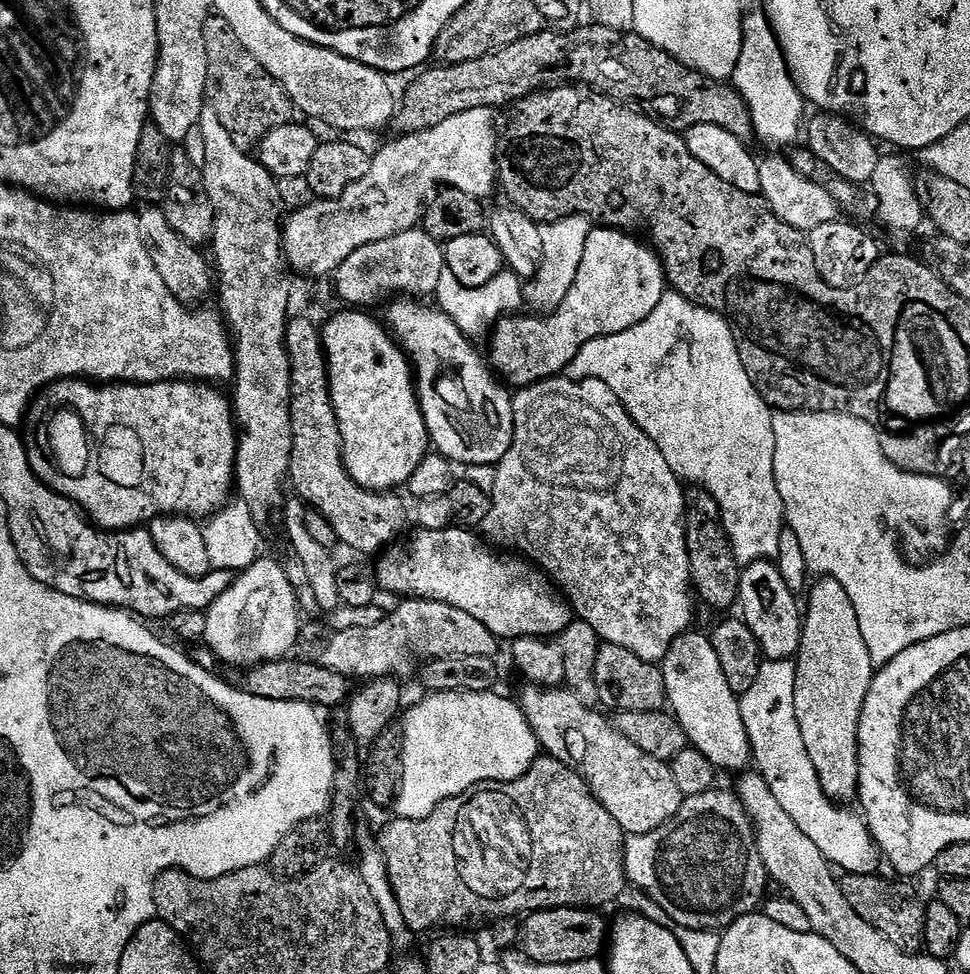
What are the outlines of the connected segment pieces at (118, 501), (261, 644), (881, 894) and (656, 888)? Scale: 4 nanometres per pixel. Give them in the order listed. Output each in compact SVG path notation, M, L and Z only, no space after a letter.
M79 378L75 380L55 380L54 383L49 384L47 388L43 388L42 391L37 392L36 399L32 401L32 407L29 408L26 417L27 427L32 427L34 431L27 433L26 443L28 446L28 457L30 458L30 466L34 470L34 474L38 474L38 478L46 486L50 486L58 494L62 494L68 500L72 500L80 507L80 511L92 521L93 524L98 528L105 529L110 532L123 532L130 528L138 528L147 525L149 522L156 519L157 516L171 516L176 513L179 516L187 516L189 518L211 518L224 507L225 504L229 503L230 497L234 492L234 481L236 479L236 441L238 439L238 425L236 422L235 415L232 411L232 401L227 395L224 396L219 392L219 387L213 386L208 382L197 382L194 380L163 380L157 384L122 384L119 382L89 382L81 380Z
M258 558L233 579L230 590L207 608L206 634L203 643L221 665L233 664L247 670L271 660L282 660L301 639L302 613L296 602L296 588L290 586L283 563Z
M844 874L839 877L838 883L842 894L846 894L846 902L858 910L874 930L881 932L883 936L889 936L904 952L919 953L924 946L924 927L926 926L926 904L920 896L911 888L911 883L891 884L883 880L883 875L853 876Z
M713 790L706 794L687 797L684 805L658 830L650 834L628 836L624 842L624 869L633 889L647 892L658 905L661 913L676 928L689 928L703 932L716 932L729 928L740 916L751 916L765 899L770 877L764 869L760 851L756 845L756 833L752 818L735 791Z

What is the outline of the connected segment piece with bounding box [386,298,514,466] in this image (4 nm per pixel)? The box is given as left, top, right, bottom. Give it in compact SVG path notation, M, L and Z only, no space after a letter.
M396 298L391 302L393 304L388 308L386 327L392 333L396 343L403 347L414 369L416 398L420 401L422 418L426 422L431 447L456 466L460 464L489 464L489 466L499 464L506 450L510 450L514 442L513 393L497 379L493 369L486 363L485 357L483 360L476 353L477 345L469 340L464 331L445 312L441 312L439 307L427 308L424 305L427 303L417 302L412 298Z

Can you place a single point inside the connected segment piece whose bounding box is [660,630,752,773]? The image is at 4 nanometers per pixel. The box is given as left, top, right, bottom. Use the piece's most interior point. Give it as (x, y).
(699, 696)

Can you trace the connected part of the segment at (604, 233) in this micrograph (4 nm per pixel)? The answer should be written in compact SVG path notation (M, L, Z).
M593 227L586 254L578 257L578 278L574 278L574 286L570 286L570 294L566 294L560 309L547 314L506 316L492 329L491 367L513 389L561 375L586 342L630 330L630 326L638 326L638 322L654 314L654 306L662 302L666 291L664 268L651 247L635 238L640 239L619 228Z

